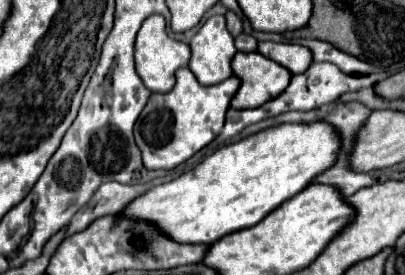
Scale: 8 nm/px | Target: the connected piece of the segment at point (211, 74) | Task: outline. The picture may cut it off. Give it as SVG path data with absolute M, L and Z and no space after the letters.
M210 16L190 42L192 58L188 68L200 84L212 86L230 78L232 58L236 56L234 38L226 28L224 16Z

